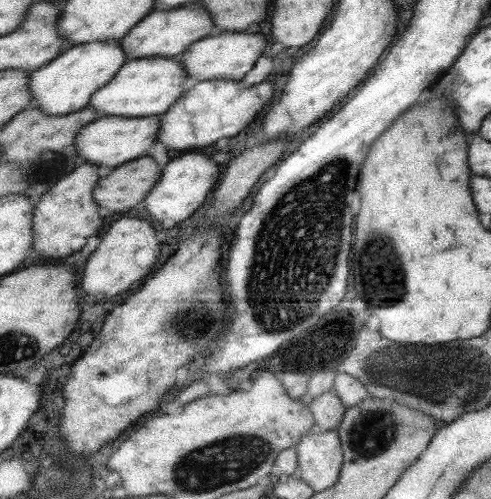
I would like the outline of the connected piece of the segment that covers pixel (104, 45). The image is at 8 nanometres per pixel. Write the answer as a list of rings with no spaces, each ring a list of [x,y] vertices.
[[[121,40],[93,41],[68,46],[46,66],[31,72],[29,86],[33,105],[41,107],[49,116],[72,114],[88,106],[93,93],[104,87],[126,62],[127,55]]]

